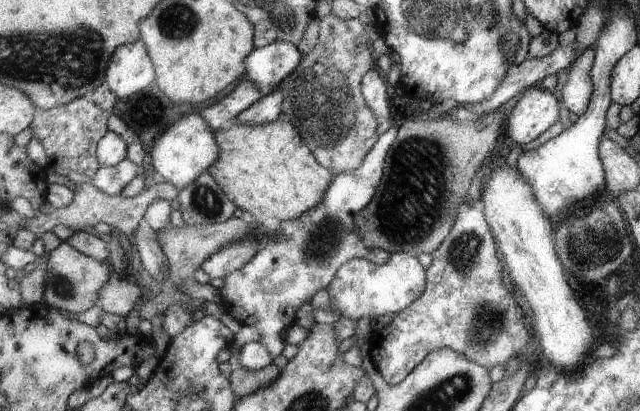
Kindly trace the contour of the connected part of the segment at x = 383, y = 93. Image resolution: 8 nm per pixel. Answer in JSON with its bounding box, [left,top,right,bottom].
[361,70,390,122]

